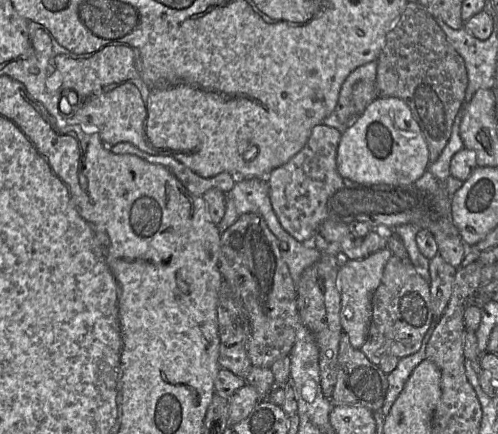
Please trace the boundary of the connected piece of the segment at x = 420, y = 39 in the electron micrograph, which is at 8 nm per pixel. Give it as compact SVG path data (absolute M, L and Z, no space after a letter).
M408 2L386 35L385 45L377 59L377 96L403 100L418 123L429 150L429 166L434 163L447 145L453 122L465 99L468 75L461 55L448 42L435 18L416 2Z

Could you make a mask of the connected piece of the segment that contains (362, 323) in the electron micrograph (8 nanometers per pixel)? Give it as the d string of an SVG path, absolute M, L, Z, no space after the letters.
M387 247L362 260L347 260L339 269L337 277L341 297L340 323L343 333L347 334L355 349L361 349L366 341L372 316L372 297L381 282L384 267L391 257L392 252Z

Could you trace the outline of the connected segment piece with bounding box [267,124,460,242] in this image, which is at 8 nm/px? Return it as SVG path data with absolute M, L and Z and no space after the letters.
M324 124L313 128L305 146L286 164L274 169L267 178L270 201L273 210L286 232L299 242L313 238L319 225L327 220L350 224L361 222L370 227L386 226L394 228L404 224L417 225L420 230L428 230L434 238L460 237L451 214L450 196L442 185L436 192L420 190L414 183L405 186L387 184L365 185L343 178L337 171L337 149L342 132Z

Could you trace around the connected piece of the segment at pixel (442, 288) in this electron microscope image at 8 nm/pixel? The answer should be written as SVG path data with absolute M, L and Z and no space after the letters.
M437 253L429 260L429 287L433 318L440 318L451 298L457 269Z

